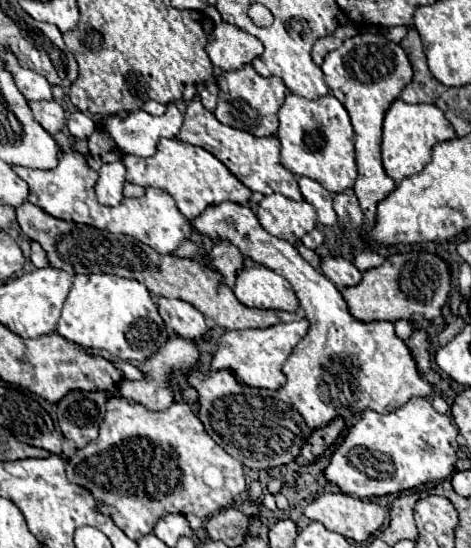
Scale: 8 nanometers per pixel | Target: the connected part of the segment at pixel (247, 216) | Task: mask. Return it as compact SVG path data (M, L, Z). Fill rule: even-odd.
M224 201L208 207L192 225L212 241L228 239L246 259L282 275L292 285L310 321L308 335L282 367L286 383L276 391L244 387L236 383L232 371L200 373L192 369L186 373L186 381L198 391L198 411L206 433L228 455L240 459L252 471L282 467L300 455L300 447L312 431L326 427L336 417L354 417L366 409L390 413L410 397L432 393L432 385L418 373L410 349L396 337L394 325L390 321L364 323L354 319L336 285L306 263L292 243L270 235L250 207Z

